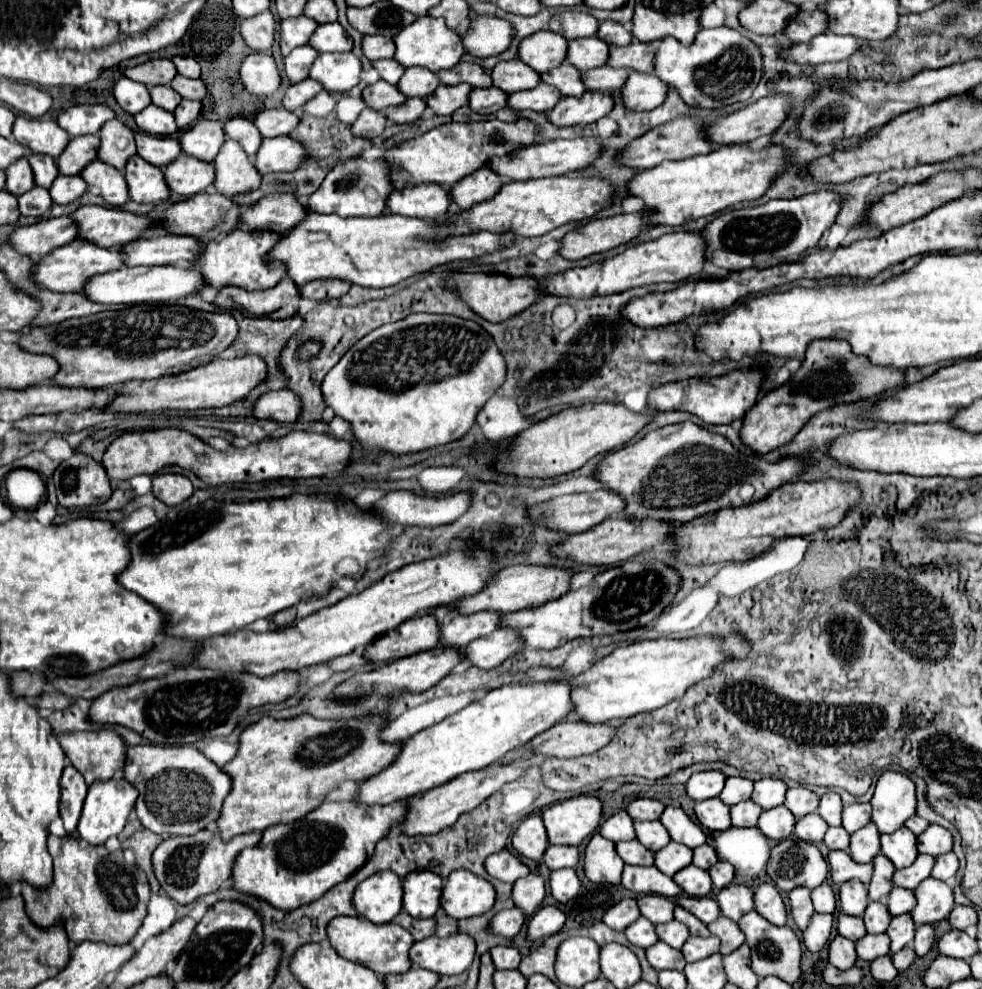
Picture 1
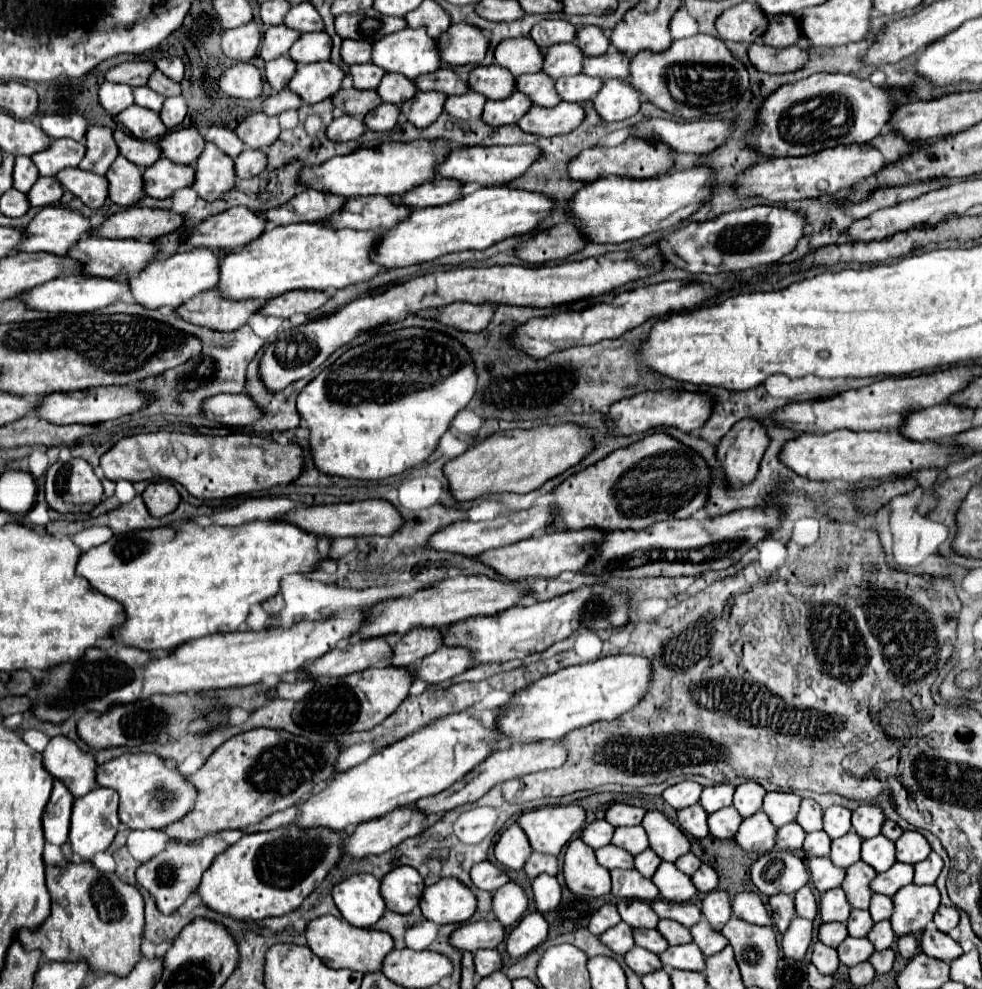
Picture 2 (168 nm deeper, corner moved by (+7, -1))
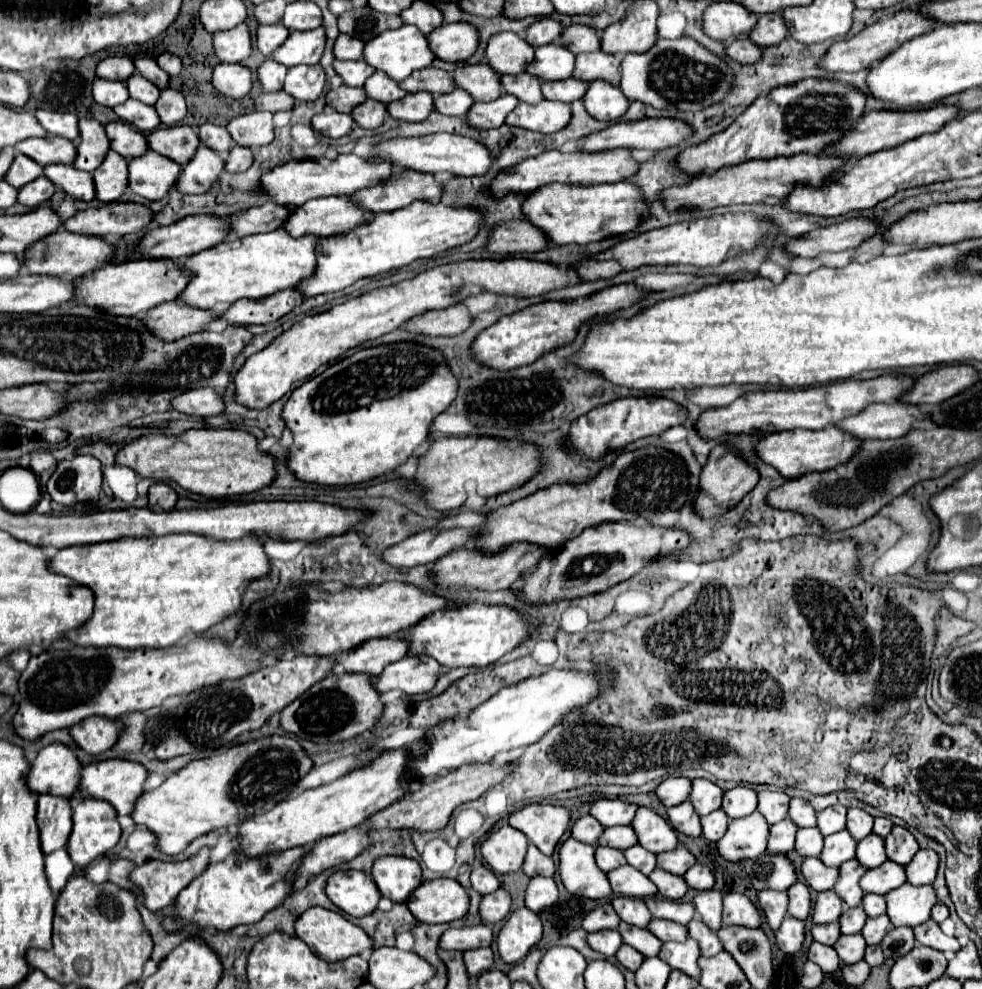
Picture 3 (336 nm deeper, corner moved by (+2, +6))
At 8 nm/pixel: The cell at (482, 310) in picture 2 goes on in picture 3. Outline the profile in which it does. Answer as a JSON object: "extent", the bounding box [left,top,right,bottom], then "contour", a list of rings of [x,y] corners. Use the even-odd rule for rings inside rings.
{"extent":[402,304,472,336],"contour":[[[454,304],[444,310],[430,310],[414,316],[402,324],[404,330],[422,336],[458,336],[472,322],[472,316],[464,304]]]}

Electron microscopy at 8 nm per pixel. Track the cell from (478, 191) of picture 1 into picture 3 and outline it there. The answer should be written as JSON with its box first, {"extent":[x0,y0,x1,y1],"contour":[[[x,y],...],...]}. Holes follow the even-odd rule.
{"extent":[350,170,442,214],"contour":[[[398,170],[382,184],[350,194],[350,200],[366,212],[380,214],[406,208],[414,200],[432,200],[436,204],[440,196],[442,184],[432,174]]]}

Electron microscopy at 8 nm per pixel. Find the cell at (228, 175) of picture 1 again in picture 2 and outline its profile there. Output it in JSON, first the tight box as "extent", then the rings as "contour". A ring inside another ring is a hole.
{"extent":[193,143,235,201],"contour":[[[213,143],[205,145],[197,161],[193,189],[205,201],[215,201],[235,187],[235,163],[223,151],[217,151]]]}

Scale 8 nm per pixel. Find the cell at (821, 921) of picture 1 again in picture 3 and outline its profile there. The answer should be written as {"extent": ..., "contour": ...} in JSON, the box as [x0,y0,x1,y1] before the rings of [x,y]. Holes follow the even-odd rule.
{"extent":[774,916,804,954],"contour":[[[786,916],[780,930],[776,930],[774,936],[776,936],[776,946],[784,954],[796,954],[804,942],[804,922]]]}

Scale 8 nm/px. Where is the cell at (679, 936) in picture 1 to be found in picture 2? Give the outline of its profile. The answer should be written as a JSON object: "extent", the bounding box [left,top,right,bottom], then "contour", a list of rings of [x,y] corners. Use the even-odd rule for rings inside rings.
{"extent":[635,929,669,955],"contour":[[[635,929],[635,943],[657,955],[669,947],[669,943],[665,943],[665,937],[657,929]]]}

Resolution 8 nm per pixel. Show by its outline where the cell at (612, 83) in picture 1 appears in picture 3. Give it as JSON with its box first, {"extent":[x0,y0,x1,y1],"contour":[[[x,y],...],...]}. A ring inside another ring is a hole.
{"extent":[542,78,588,104],"contour":[[[566,78],[566,80],[556,80],[556,82],[544,82],[542,84],[542,96],[546,100],[572,104],[574,100],[580,100],[584,96],[586,88],[588,88],[586,82],[574,80],[574,78]]]}

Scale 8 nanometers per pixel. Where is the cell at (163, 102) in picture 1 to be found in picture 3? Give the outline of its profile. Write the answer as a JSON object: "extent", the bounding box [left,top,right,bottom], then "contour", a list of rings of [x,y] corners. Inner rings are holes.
{"extent":[126,72,160,106],"contour":[[[134,72],[134,76],[130,76],[130,80],[126,80],[126,88],[130,92],[130,98],[146,102],[148,106],[154,106],[160,96],[160,90],[150,80],[140,76],[138,72]]]}

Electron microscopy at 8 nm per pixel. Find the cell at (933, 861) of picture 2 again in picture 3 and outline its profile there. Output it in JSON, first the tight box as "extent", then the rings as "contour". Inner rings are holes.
{"extent":[906,850,938,886],"contour":[[[918,850],[914,860],[906,864],[906,882],[912,886],[932,884],[938,870],[938,854],[934,850]]]}

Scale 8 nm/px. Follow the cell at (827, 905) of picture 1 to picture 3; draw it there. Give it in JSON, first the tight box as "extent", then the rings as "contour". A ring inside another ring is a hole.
{"extent":[788,880,810,920],"contour":[[[802,880],[788,888],[788,914],[798,920],[806,920],[810,914],[810,892]]]}

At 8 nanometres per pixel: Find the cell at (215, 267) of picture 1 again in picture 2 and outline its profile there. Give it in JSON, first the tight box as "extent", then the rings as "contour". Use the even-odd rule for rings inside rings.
{"extent":[127,247,231,309],"contour":[[[195,247],[191,251],[185,253],[175,253],[169,259],[155,259],[149,263],[149,267],[145,267],[145,271],[141,271],[139,277],[129,279],[127,283],[131,285],[131,293],[135,297],[137,303],[149,307],[149,309],[157,309],[157,307],[179,307],[181,303],[193,299],[193,295],[207,291],[207,289],[215,289],[219,283],[219,261],[231,253],[229,251],[219,251],[213,253],[213,249],[209,247]]]}

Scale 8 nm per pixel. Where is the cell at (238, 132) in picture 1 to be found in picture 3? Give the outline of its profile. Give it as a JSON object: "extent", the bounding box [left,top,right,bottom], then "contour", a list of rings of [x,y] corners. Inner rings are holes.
{"extent":[198,124,232,154],"contour":[[[202,124],[198,126],[198,138],[218,154],[228,154],[228,150],[232,148],[232,138],[224,126]]]}

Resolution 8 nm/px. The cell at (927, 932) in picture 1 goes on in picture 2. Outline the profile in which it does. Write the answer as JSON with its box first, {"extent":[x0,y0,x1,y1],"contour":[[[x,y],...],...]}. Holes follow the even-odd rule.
{"extent":[897,935,919,959],"contour":[[[903,935],[903,937],[899,937],[899,941],[897,941],[897,951],[899,951],[905,959],[915,957],[917,951],[919,951],[919,941],[917,941],[917,937],[915,937],[915,935]]]}

